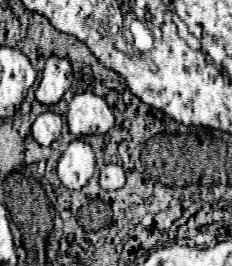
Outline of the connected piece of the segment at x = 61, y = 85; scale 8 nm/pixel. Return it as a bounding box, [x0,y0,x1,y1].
[35,57,73,105]

